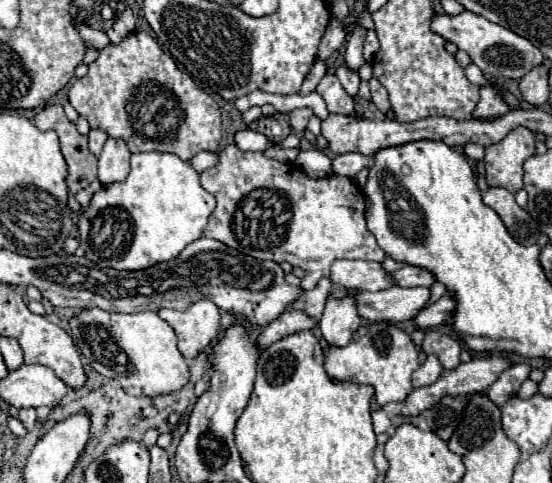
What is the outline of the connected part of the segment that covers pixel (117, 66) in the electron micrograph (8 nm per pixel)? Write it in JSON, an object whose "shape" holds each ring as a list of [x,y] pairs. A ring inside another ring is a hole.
{"shape":[[[132,33],[120,45],[108,45],[98,53],[98,59],[88,65],[88,73],[76,79],[68,91],[70,105],[88,119],[90,129],[102,129],[112,139],[124,139],[130,153],[158,151],[174,153],[182,161],[190,161],[200,151],[218,151],[222,141],[220,109],[216,101],[196,87],[188,73],[180,71],[170,55],[148,33]]]}

